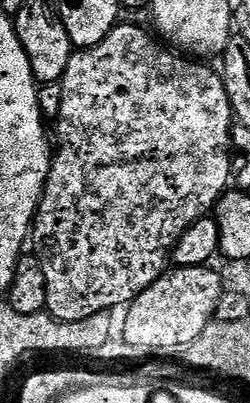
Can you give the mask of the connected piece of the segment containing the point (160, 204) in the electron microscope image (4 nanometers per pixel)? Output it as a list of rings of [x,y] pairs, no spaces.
[[[117,24],[102,43],[98,43],[92,49],[73,52],[59,82],[62,89],[62,105],[54,126],[57,135],[60,136],[60,146],[57,144],[54,149],[52,166],[48,172],[48,181],[44,184],[44,194],[36,212],[30,241],[33,246],[36,244],[34,256],[40,261],[46,279],[47,312],[60,321],[82,320],[104,310],[116,311],[119,305],[127,306],[139,293],[146,291],[146,287],[153,285],[166,271],[178,239],[182,239],[184,232],[196,221],[209,216],[217,208],[217,202],[225,194],[232,180],[234,114],[230,99],[226,95],[223,76],[208,66],[211,64],[177,55],[171,48],[161,44],[151,32],[149,33],[136,25]]]

